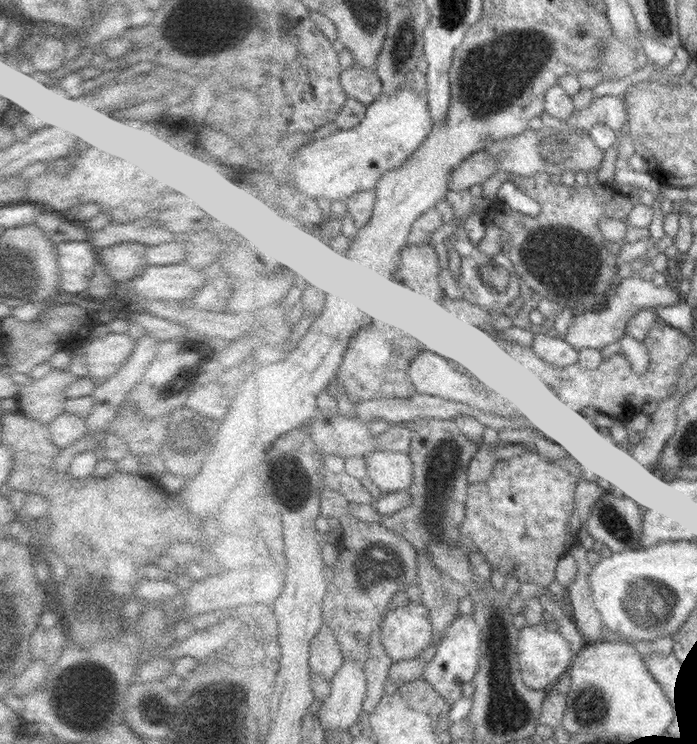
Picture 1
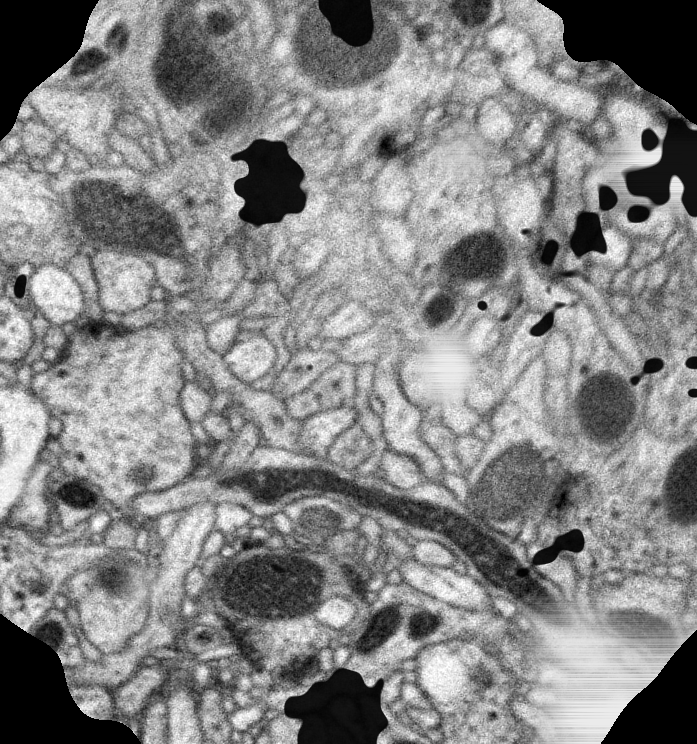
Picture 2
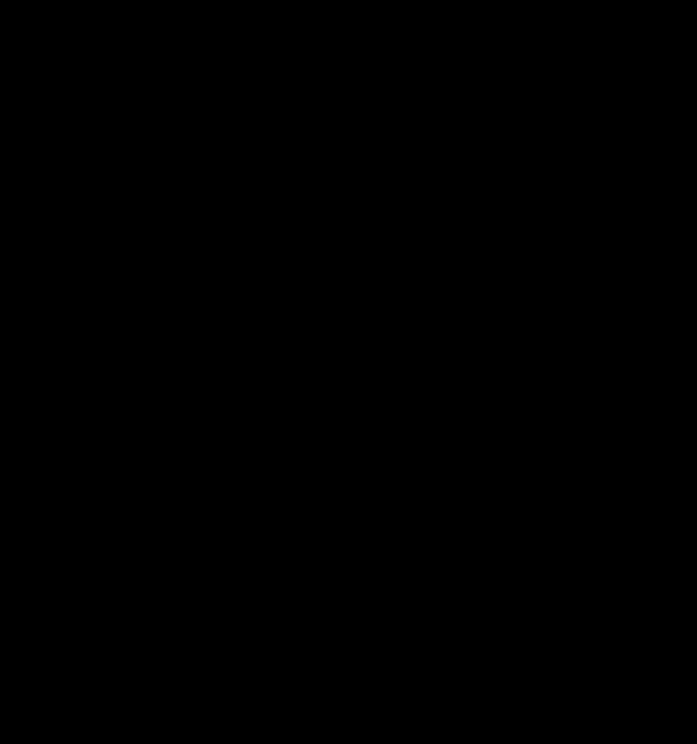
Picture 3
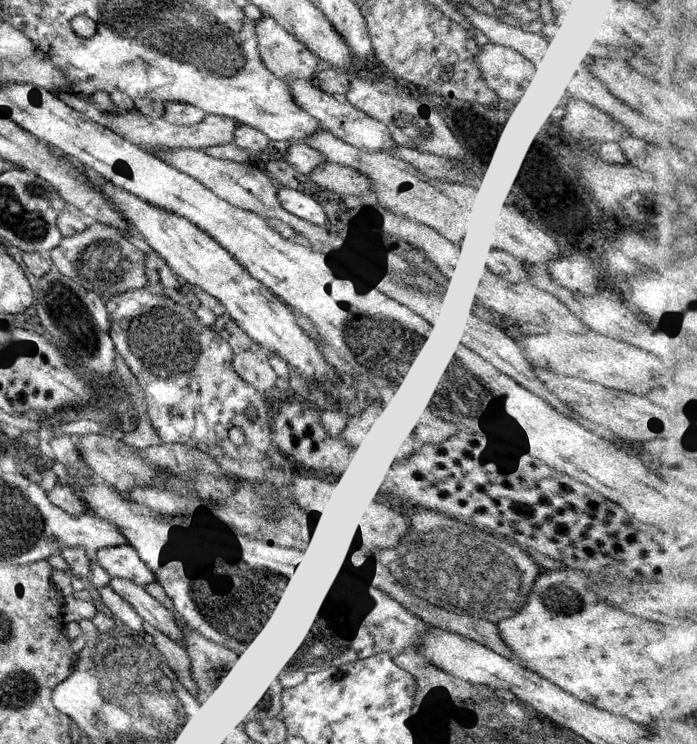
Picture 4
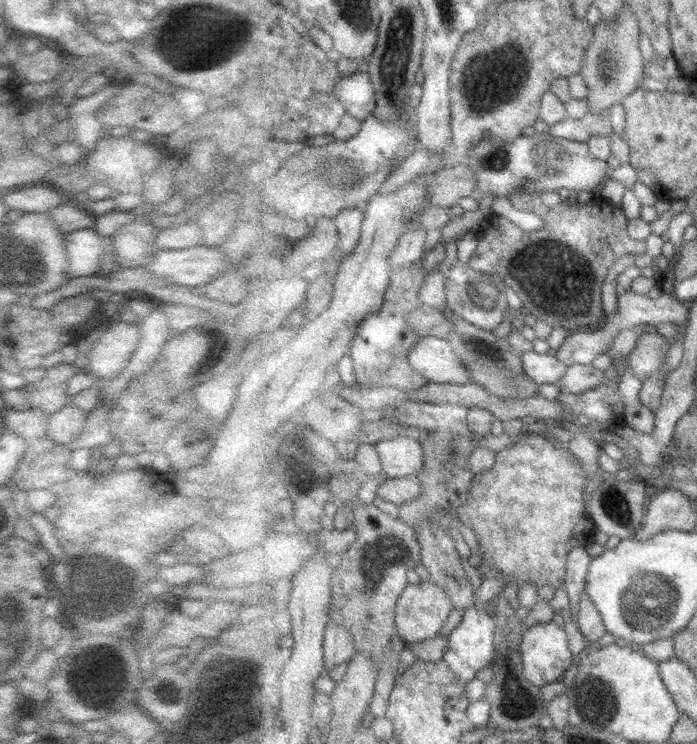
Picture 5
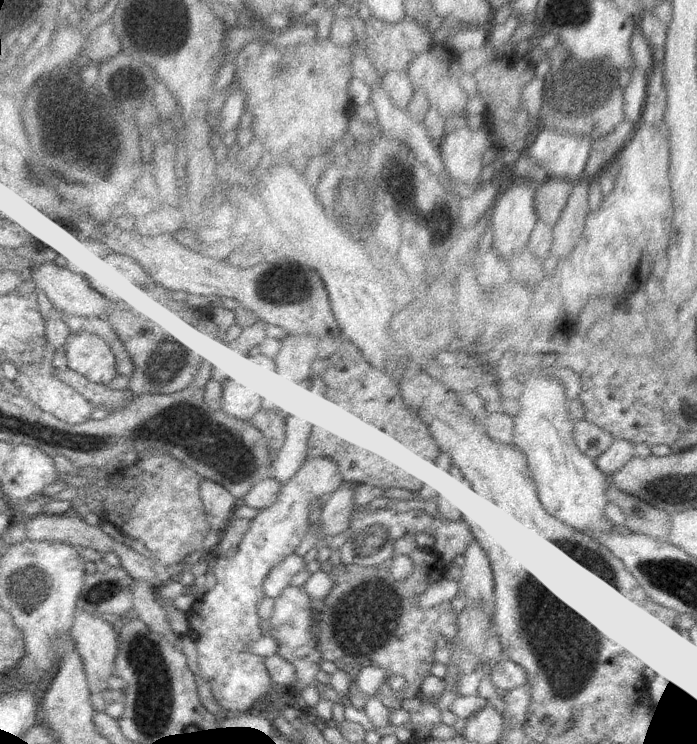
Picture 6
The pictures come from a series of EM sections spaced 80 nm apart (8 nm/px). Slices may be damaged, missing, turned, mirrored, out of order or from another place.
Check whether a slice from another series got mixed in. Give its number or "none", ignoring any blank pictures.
4

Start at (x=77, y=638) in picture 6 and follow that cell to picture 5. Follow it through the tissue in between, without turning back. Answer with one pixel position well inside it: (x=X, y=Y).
(x=671, y=511)

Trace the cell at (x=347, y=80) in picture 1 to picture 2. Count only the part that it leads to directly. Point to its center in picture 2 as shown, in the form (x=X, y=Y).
(x=558, y=569)

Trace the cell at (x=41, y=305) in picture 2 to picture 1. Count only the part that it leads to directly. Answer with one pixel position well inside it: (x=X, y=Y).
(x=456, y=664)

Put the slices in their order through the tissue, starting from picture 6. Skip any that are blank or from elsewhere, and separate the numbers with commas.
6, 1, 5, 2

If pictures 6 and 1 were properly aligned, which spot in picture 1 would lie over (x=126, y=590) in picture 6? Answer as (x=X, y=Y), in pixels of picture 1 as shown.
(x=612, y=513)

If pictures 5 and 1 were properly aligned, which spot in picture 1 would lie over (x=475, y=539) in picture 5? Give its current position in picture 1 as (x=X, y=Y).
(x=467, y=552)

